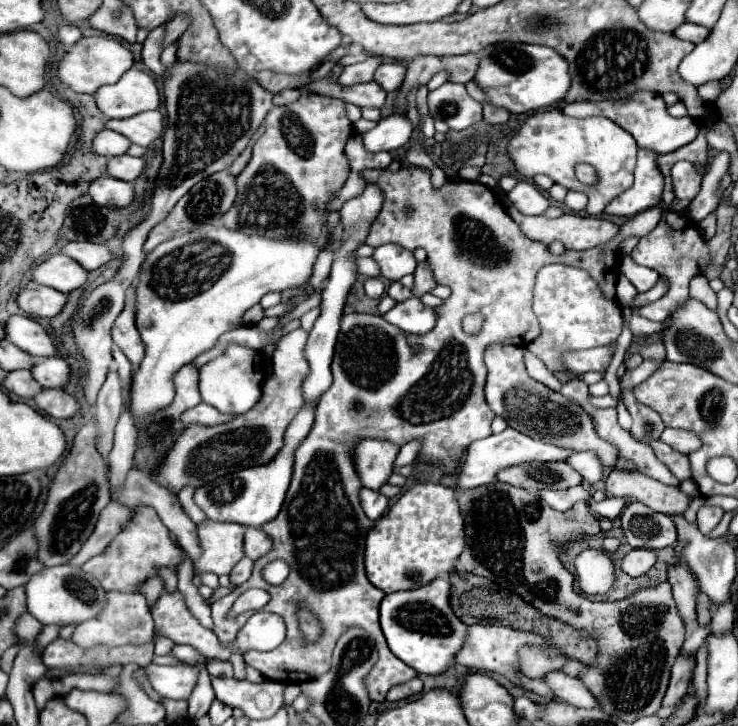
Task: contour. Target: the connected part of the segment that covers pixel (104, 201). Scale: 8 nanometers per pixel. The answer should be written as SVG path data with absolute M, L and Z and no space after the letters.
M103 175L89 183L89 195L103 207L125 207L133 201L133 185L121 179Z

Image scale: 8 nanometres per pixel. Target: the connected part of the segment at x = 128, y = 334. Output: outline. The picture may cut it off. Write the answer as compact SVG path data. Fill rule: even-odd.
M129 287L127 297L125 297L125 309L121 311L121 315L117 317L117 321L113 325L113 341L129 357L129 361L133 363L133 369L137 369L143 355L145 355L145 345L143 345L143 339L141 339L137 325L135 325L135 293L133 293L133 287Z

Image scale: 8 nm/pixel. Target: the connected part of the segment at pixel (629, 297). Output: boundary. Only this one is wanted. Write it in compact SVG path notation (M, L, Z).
M619 273L616 284L616 298L618 299L619 303L621 303L623 307L629 308L631 301L633 301L637 294L637 290L631 284L628 278L624 274Z

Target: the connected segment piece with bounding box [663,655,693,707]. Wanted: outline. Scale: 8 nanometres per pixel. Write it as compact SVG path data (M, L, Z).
M679 655L673 669L671 669L671 679L669 679L669 687L665 691L663 707L671 707L683 699L683 695L687 693L687 687L691 683L689 681L691 673L693 673L693 657L687 659L687 657Z

